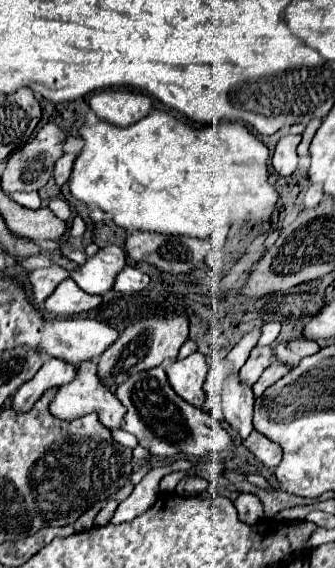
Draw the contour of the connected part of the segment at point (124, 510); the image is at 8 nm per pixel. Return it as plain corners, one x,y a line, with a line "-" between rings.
155,467
151,469
141,483
137,483
137,487
133,489
133,493
119,503
115,517
111,519
111,523
125,523
125,521
133,521
137,515
145,513
157,499
159,495
159,481
161,477
165,477
167,473
171,473
171,467

